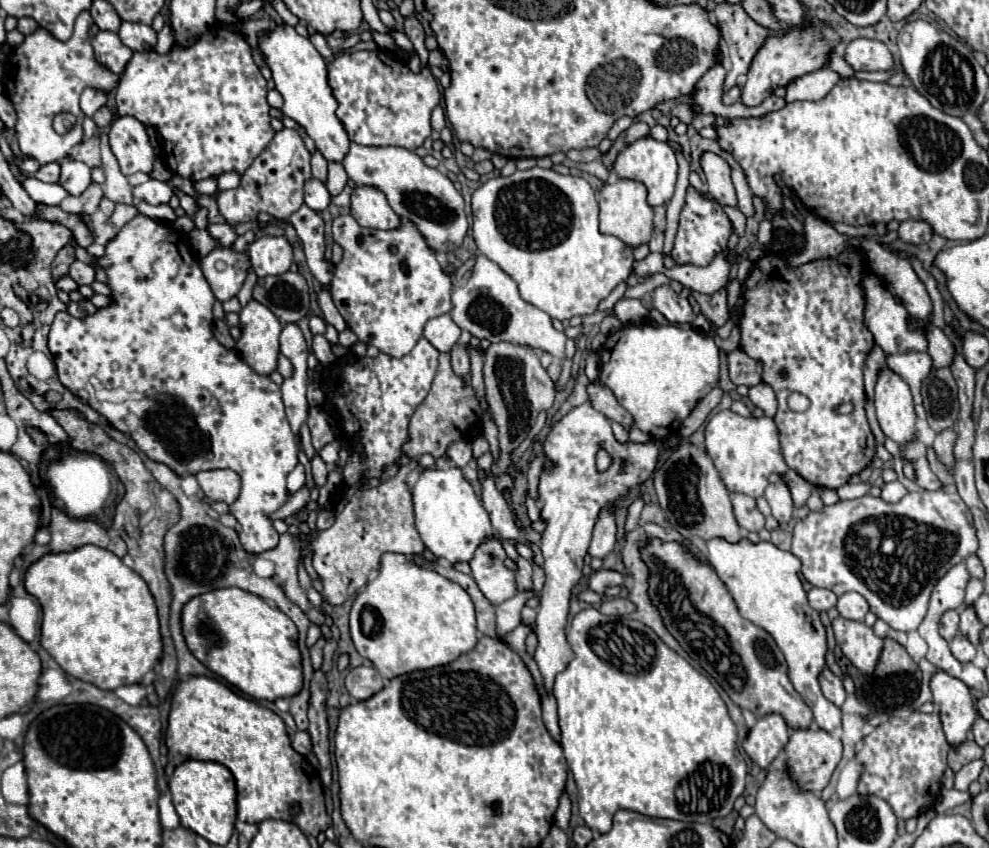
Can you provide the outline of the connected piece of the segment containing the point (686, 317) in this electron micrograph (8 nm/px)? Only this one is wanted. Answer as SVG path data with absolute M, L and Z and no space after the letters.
M667 284L655 288L653 304L671 324L687 324L687 322L693 322L693 318L695 318L691 304L683 296L675 294L671 290L671 286L667 286Z

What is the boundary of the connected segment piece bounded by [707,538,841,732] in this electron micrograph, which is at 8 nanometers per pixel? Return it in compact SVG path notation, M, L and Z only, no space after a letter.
M713 538L707 542L707 560L731 592L739 614L767 630L781 648L789 664L789 678L795 690L813 710L815 724L825 732L833 732L837 726L841 726L841 710L823 696L817 680L819 672L825 668L827 638L819 612L811 610L801 578L797 576L801 568L799 558L795 558L791 552L779 550L771 542L751 544L749 540L741 540L731 544L721 538Z

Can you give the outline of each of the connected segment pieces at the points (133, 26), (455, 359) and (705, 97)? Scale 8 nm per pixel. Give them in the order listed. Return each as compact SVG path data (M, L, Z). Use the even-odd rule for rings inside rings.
M121 22L117 34L125 46L129 46L131 50L139 50L139 52L153 50L157 42L157 32L151 26L139 24L139 22Z
M461 332L459 342L451 350L451 366L453 366L453 372L463 378L465 386L469 386L469 382L471 382L471 374L469 374L469 354L465 350L465 346L467 346L469 340L471 340L471 334Z
M715 64L697 84L695 92L693 92L693 112L699 114L715 114L715 116L723 116L723 118L749 118L749 116L763 116L769 114L773 110L783 108L787 102L785 98L779 96L769 96L765 98L759 106L743 106L743 102L735 102L733 106L725 106L722 102L723 84L726 77L726 70L723 64Z

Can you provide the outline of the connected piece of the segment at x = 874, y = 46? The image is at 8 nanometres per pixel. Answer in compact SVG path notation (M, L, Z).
M857 38L847 44L845 60L853 70L893 70L895 58L881 40Z

